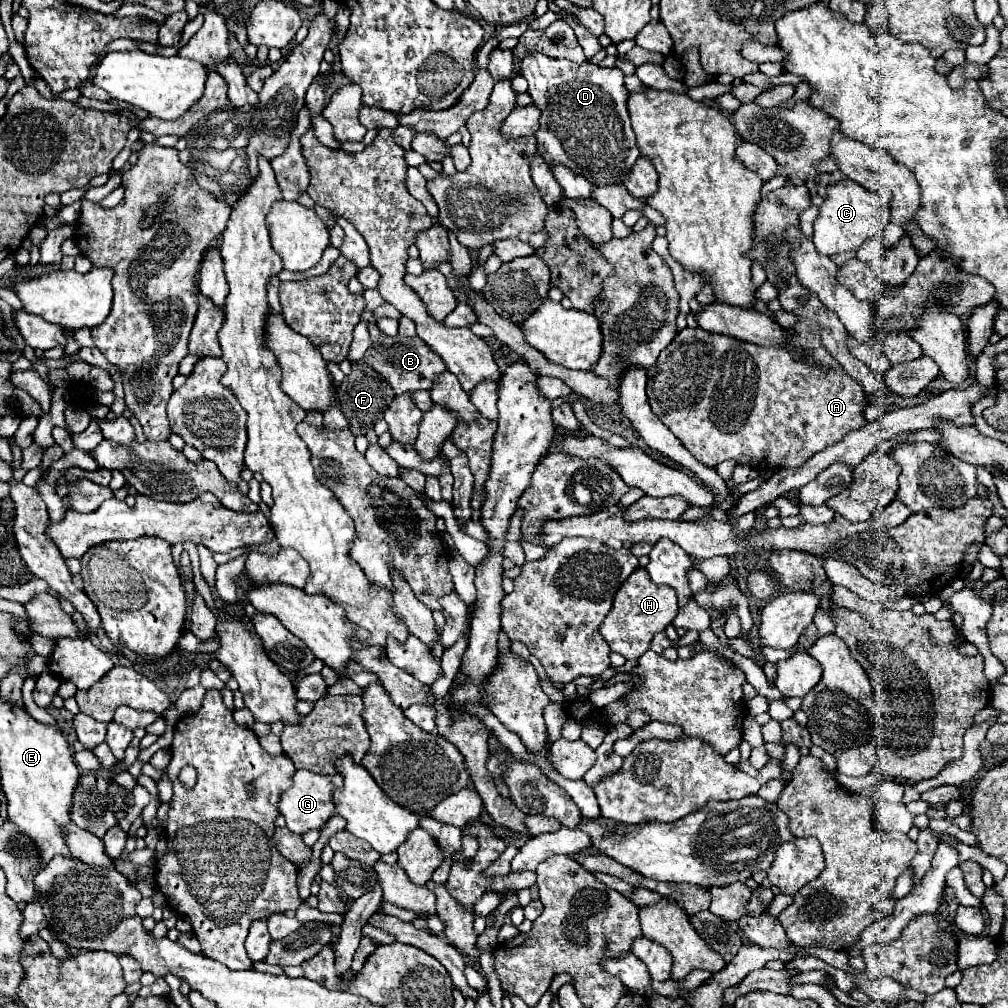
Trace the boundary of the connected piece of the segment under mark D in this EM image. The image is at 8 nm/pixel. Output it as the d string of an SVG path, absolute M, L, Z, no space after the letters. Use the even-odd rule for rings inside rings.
M538 52L526 54L520 62L520 74L528 80L528 94L532 102L540 108L540 130L534 134L538 140L538 152L542 152L542 160L550 164L562 164L574 174L584 176L594 186L606 184L624 184L626 176L630 176L630 168L634 166L636 158L640 156L636 138L630 126L630 116L626 108L626 100L630 92L624 86L624 74L620 68L602 68L590 62L574 64L570 60L554 60L542 56Z

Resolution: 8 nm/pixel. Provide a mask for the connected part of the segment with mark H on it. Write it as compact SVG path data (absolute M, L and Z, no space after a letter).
M636 568L630 578L620 586L614 596L614 606L600 626L602 638L608 642L612 652L622 654L626 660L636 660L650 648L654 634L662 632L678 614L678 600L674 588L666 584L654 584L646 568Z

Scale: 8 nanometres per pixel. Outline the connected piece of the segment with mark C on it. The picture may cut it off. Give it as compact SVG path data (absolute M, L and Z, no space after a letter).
M842 180L828 186L828 198L820 206L820 216L814 222L812 242L820 254L834 256L850 250L858 250L866 240L878 238L884 226L890 222L890 202L886 196L876 194L854 180Z

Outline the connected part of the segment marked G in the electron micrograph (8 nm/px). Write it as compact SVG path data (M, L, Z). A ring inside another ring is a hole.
M296 770L294 786L280 796L280 804L278 804L280 814L286 818L286 826L296 834L304 834L314 828L320 830L336 810L334 808L334 790L338 790L340 786L342 786L342 776L338 776L338 774L322 776L322 774L314 774L310 770Z

